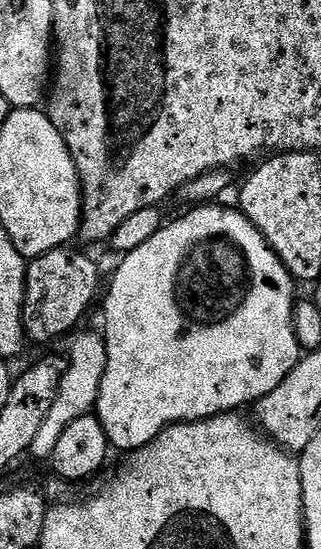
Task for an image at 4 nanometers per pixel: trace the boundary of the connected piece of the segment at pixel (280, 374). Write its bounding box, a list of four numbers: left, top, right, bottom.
[94,202,302,454]

